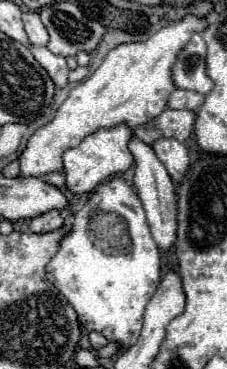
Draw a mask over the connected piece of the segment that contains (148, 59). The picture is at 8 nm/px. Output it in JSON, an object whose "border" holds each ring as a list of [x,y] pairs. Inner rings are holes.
{"border":[[[186,16],[184,20],[158,30],[146,42],[120,44],[118,48],[110,50],[98,70],[70,90],[68,98],[58,108],[58,114],[30,136],[24,152],[20,154],[18,178],[62,172],[64,150],[76,148],[88,134],[100,128],[112,128],[120,122],[140,126],[154,120],[166,108],[166,98],[172,94],[172,90],[176,90],[170,78],[170,68],[176,60],[176,54],[188,44],[192,34],[202,32],[204,28],[206,20]]]}

